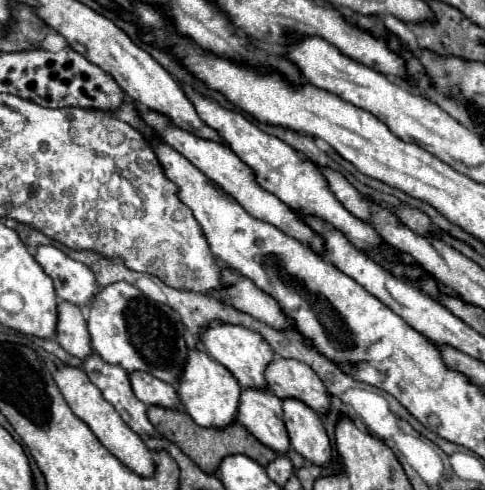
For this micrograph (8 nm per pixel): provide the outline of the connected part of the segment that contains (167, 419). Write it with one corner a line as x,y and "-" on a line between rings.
159,405
147,407
147,417
159,435
173,441
205,473
215,473
221,459
227,455
235,455
235,453
243,453
243,455
255,459
259,465
267,465
269,461
273,461
277,457
277,453
273,449
269,449
261,441
257,441
239,421
233,421
231,425
227,425
223,429
207,429
207,427
199,427
197,423
193,423
193,419
189,419
189,415
183,409
167,409
167,407
159,407

